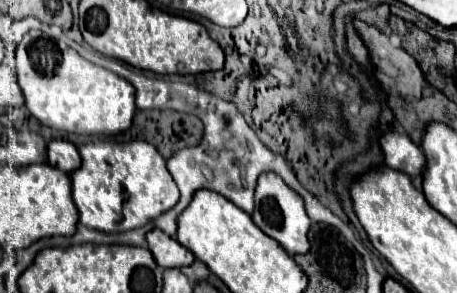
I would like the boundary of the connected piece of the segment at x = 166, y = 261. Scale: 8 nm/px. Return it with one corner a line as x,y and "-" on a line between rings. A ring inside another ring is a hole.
161,229
149,231
147,241
149,241
149,249
155,261
165,269
167,267
187,267
195,261
195,255
189,249
179,245
179,241
175,241
173,237
161,233

